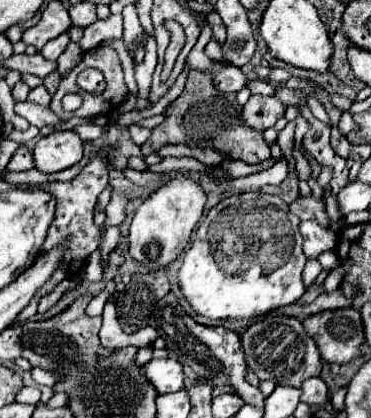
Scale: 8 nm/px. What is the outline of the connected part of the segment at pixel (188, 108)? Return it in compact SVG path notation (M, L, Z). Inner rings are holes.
M190 71L188 83L182 95L164 111L164 123L152 129L152 135L142 145L142 155L150 155L158 151L162 145L184 143L190 147L210 145L232 159L240 159L246 163L260 163L270 159L270 147L266 145L260 131L248 129L242 121L242 107L236 103L234 93L220 93L214 89L212 79L204 71Z

